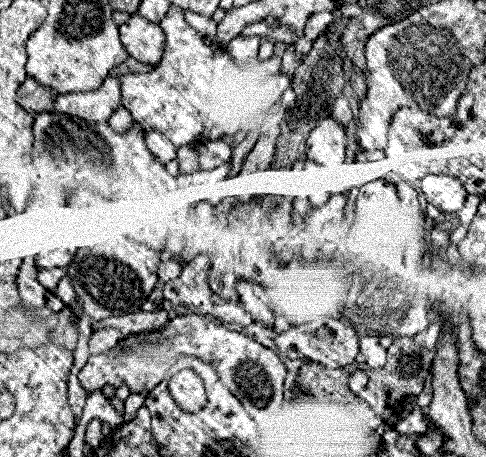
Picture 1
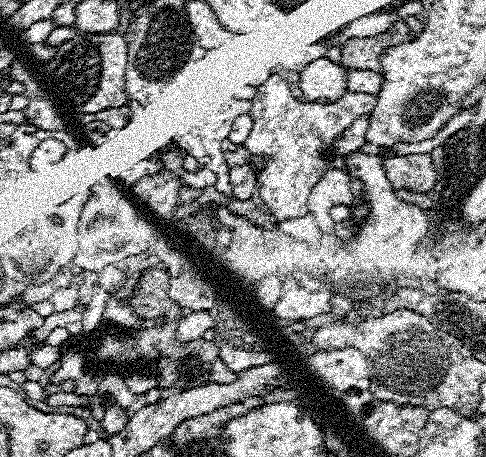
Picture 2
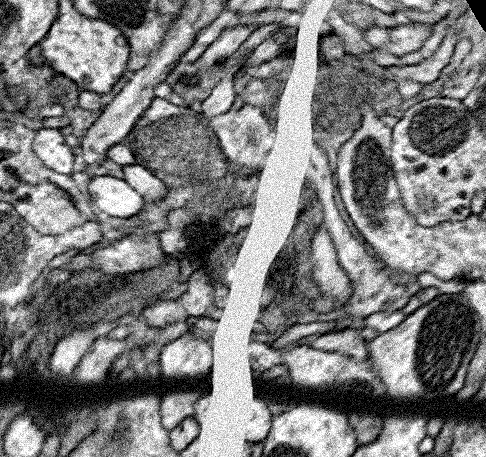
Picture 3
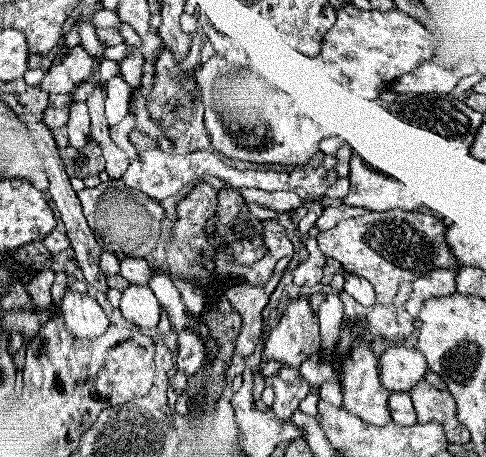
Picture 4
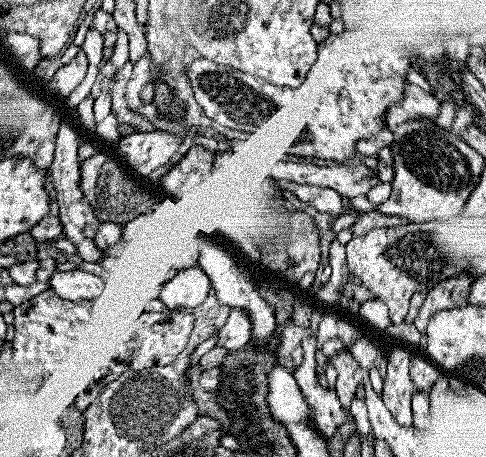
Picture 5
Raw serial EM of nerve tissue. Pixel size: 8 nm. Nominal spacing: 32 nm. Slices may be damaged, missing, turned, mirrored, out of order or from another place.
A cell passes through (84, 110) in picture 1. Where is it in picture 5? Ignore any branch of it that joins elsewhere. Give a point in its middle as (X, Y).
(450, 294)

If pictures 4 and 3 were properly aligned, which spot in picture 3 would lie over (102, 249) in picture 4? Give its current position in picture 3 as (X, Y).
(124, 143)

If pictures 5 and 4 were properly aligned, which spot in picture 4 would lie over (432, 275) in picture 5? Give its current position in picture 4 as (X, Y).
(416, 263)

